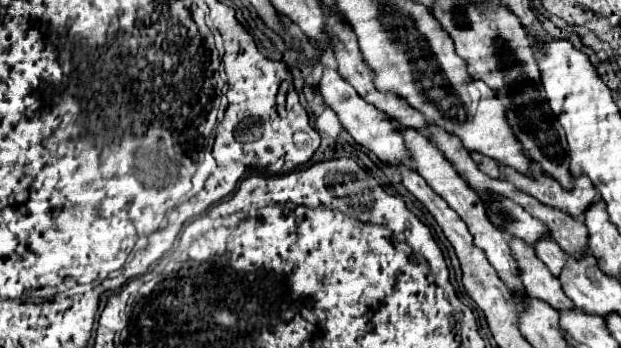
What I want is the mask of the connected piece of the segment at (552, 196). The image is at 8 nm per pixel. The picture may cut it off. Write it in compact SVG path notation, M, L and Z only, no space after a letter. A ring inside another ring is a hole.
M533 163L535 177L519 175L517 171L511 171L509 167L505 171L509 173L509 181L513 185L517 185L521 191L533 195L543 205L549 205L549 207L569 213L575 219L585 215L585 211L601 199L599 193L595 191L593 183L589 183L589 179L585 175L573 177L573 191L567 191L555 179L543 175L539 163Z

